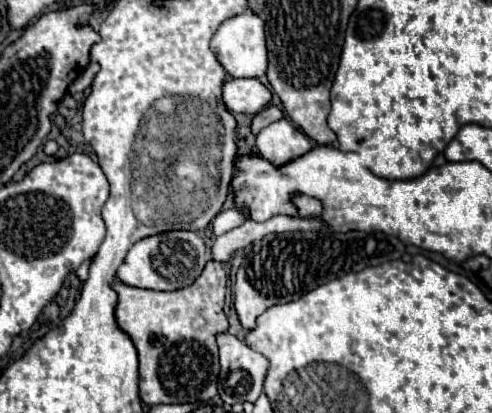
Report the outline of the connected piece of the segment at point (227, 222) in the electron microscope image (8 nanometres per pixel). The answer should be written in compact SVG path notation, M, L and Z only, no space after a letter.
M226 209L226 211L220 211L214 221L212 221L212 229L214 229L214 235L224 235L228 233L230 229L242 225L246 221L246 215L238 209Z

